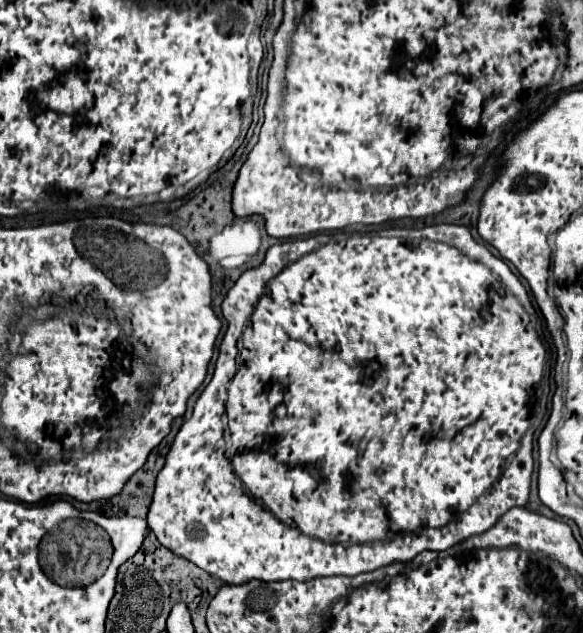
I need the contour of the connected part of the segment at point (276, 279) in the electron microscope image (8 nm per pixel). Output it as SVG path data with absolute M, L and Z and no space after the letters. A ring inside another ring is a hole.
M438 224L425 226L423 229L387 228L364 234L339 231L329 235L313 235L307 239L285 241L270 247L267 251L267 259L263 259L259 267L247 269L239 277L239 281L229 289L221 307L229 325L219 347L213 379L197 399L193 407L193 415L181 425L179 433L175 435L165 465L157 475L155 495L147 515L147 523L151 525L151 531L155 531L159 543L171 549L175 555L189 559L209 575L229 585L243 585L245 581L251 579L309 581L315 577L333 577L333 575L351 577L351 575L375 571L395 561L409 563L425 549L445 551L473 535L481 535L489 531L499 521L499 517L511 507L527 505L531 473L535 463L533 436L548 410L533 408L531 415L537 416L530 416L529 421L529 397L531 391L541 381L543 384L549 384L550 372L546 372L543 379L547 351L537 331L531 327L531 323L535 325L537 321L535 315L527 313L527 309L533 309L527 289L502 258L492 254L484 243L477 242L471 236L469 228L456 224ZM495 279L501 283L501 299L495 299L491 303L495 291L497 291L495 297L499 297L499 285L495 285ZM239 337L243 337L243 349L239 353L239 367L237 367L235 357L237 357ZM229 383L231 383L229 415L225 418L225 401L227 401ZM227 421L229 421L231 453L233 453L231 463L225 457L225 439L223 439L223 433L228 430Z

